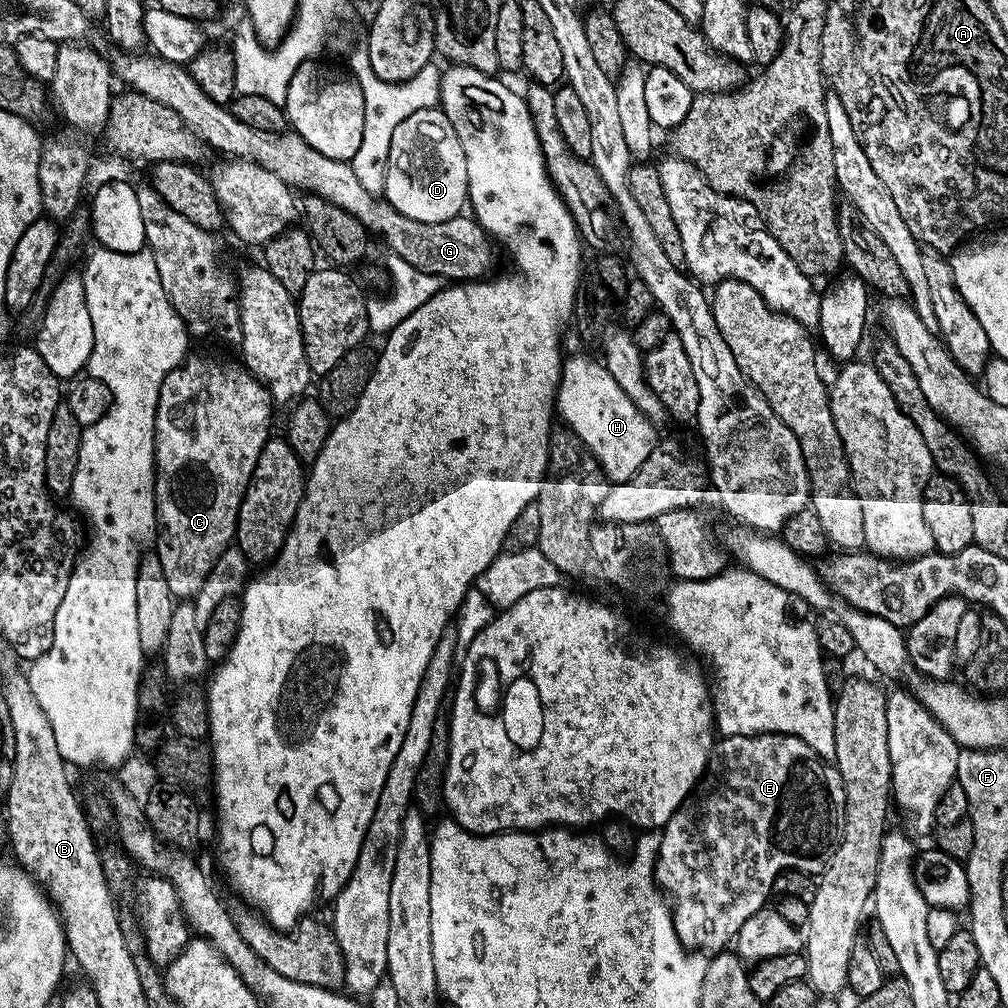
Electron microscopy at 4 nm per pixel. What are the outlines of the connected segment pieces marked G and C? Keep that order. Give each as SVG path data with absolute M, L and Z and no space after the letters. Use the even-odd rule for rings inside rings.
M120 54L116 61L114 59L111 61L110 67L119 79L121 76L128 83L125 85L130 86L131 91L142 94L154 102L162 102L162 106L170 106L170 110L179 114L182 122L195 133L197 140L203 142L207 147L209 144L210 147L225 152L224 156L228 158L240 157L244 160L253 160L258 165L265 167L266 170L273 171L291 189L299 190L301 188L301 193L315 194L334 202L334 206L342 206L342 210L354 214L354 218L358 218L358 222L362 222L362 226L367 228L369 233L376 235L377 232L378 235L384 236L384 244L388 247L386 249L389 253L405 259L410 265L425 271L426 274L440 275L448 282L467 282L483 277L487 273L484 271L492 264L494 244L488 233L476 223L471 215L461 214L446 222L414 222L414 218L406 218L406 214L398 214L398 210L394 210L394 206L390 206L387 200L379 196L372 196L359 182L349 161L326 158L322 154L318 154L318 150L314 150L314 146L307 144L298 133L291 130L259 132L246 126L246 122L238 122L238 118L234 118L231 110L208 97L187 67L172 64L155 54L144 55Z
M189 355L162 382L162 390L158 394L156 407L156 515L159 527L164 527L164 544L154 548L154 555L162 562L162 570L166 574L166 582L170 585L173 597L180 602L188 602L202 590L202 582L210 574L214 562L233 543L236 535L236 519L244 491L248 488L250 478L254 474L254 466L258 462L258 454L262 454L262 446L270 438L268 427L272 424L272 408L274 401L268 395L268 389L261 384L258 377L252 375L243 363L223 364L220 360L211 360L208 356Z

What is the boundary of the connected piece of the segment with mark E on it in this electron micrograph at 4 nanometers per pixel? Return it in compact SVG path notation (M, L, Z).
M759 732L757 736L725 736L715 741L712 754L708 757L708 767L705 768L703 776L700 777L700 783L692 789L691 794L682 802L682 806L673 814L664 824L660 837L660 855L656 858L656 883L666 893L667 899L670 901L672 910L672 921L674 922L674 930L678 934L678 938L683 942L685 949L699 950L704 954L715 954L725 951L735 941L739 934L740 927L752 914L760 908L765 907L768 895L772 892L772 883L776 880L779 872L784 872L787 868L793 868L796 872L814 872L820 874L827 867L832 856L836 852L836 848L840 844L841 832L844 828L844 803L846 802L846 794L843 790L842 778L839 776L839 770L836 769L835 763L822 759L822 757L814 750L810 750L810 746L806 746L806 742L799 740L797 736L781 736L774 732Z

